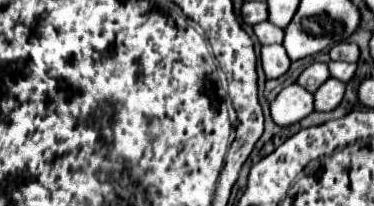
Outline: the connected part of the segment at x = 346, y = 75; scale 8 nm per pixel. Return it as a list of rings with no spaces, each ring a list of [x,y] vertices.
[[[330,62],[328,68],[330,68],[330,74],[342,82],[350,82],[356,72],[356,64],[350,64],[350,62]]]

